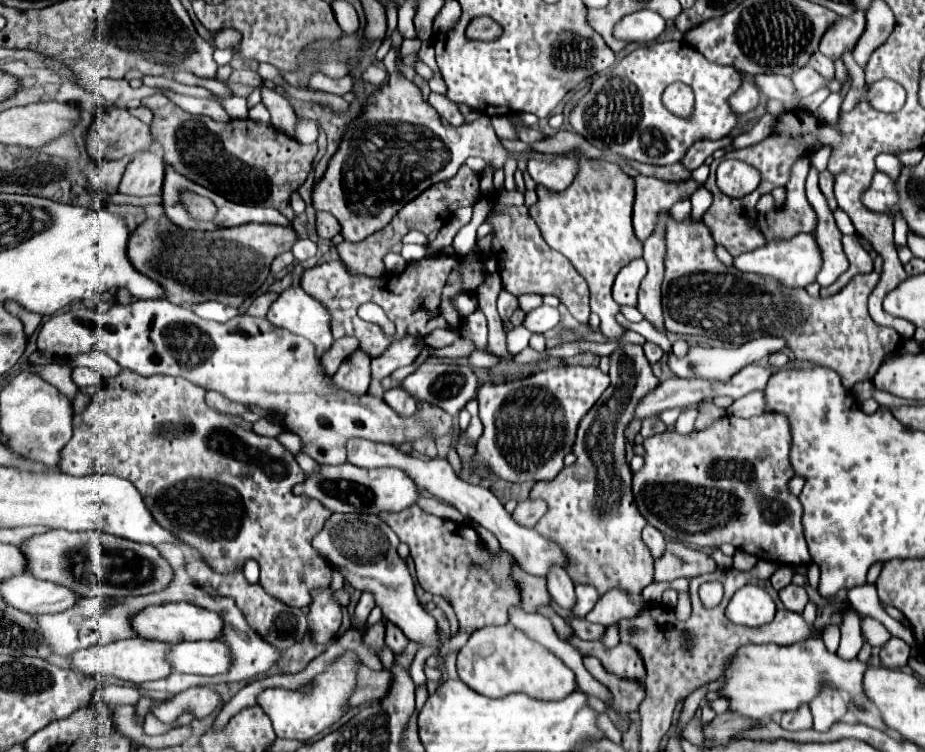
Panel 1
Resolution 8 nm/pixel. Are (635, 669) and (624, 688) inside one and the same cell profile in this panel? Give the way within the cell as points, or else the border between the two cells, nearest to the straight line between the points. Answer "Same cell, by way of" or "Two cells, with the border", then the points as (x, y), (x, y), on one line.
Two cells, with the border (583, 656), (597, 657), (602, 662), (602, 665), (605, 665), (606, 669), (610, 673), (614, 673), (614, 675), (643, 680)

